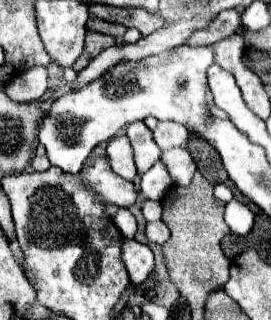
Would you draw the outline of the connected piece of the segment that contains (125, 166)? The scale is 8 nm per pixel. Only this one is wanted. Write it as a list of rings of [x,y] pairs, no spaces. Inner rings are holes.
[[[125,135],[113,137],[107,145],[107,159],[109,167],[123,179],[135,181],[137,179],[137,169],[133,163],[133,149],[129,145],[129,139]],[[135,177],[135,179],[133,179]]]

